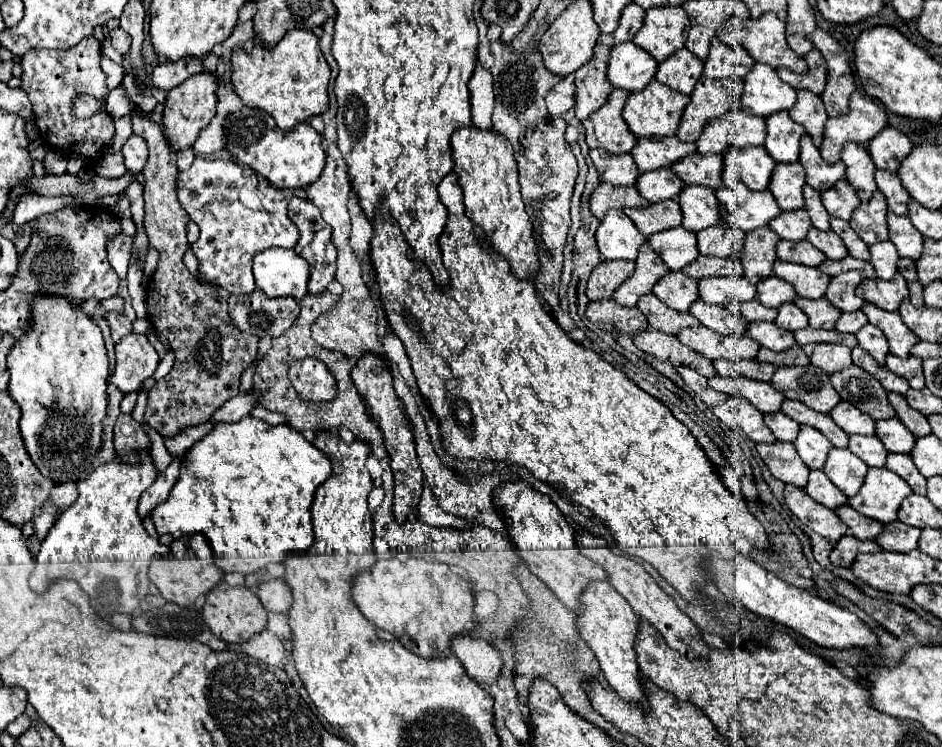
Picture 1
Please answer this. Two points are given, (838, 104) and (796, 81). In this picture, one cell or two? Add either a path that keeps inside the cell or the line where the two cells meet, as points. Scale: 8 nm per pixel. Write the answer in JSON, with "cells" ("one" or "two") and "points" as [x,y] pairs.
{"cells":"two","points":[[815,48],[817,48],[823,54],[823,57],[827,62],[827,84],[821,96]]}

